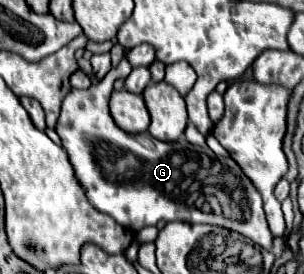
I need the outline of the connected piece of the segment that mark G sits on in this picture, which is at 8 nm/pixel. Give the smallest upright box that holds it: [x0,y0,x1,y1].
[55,57,273,249]

